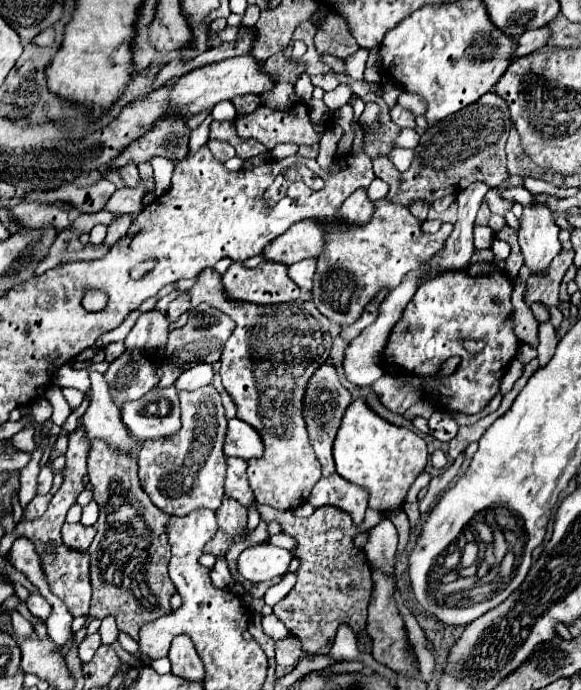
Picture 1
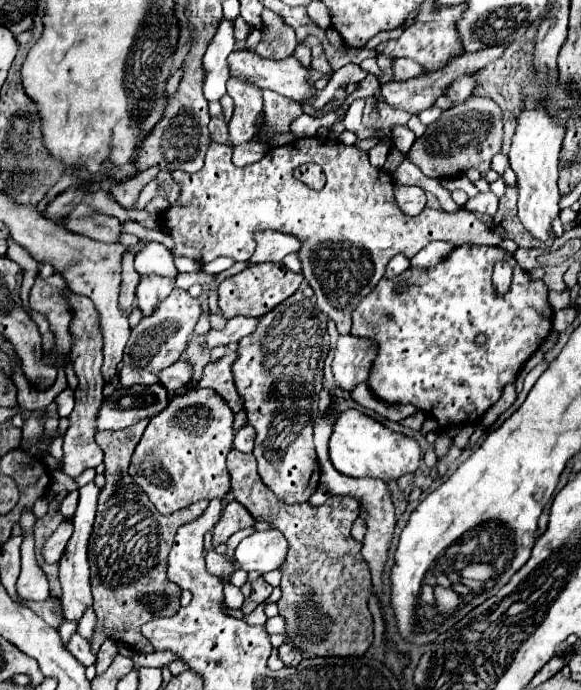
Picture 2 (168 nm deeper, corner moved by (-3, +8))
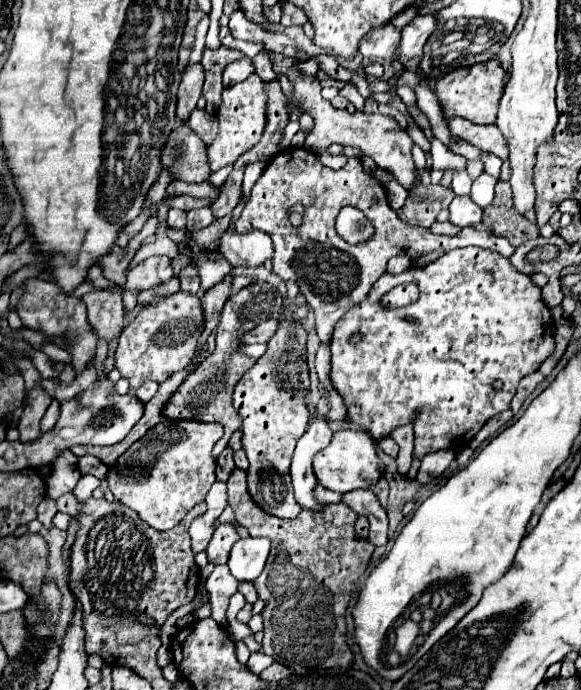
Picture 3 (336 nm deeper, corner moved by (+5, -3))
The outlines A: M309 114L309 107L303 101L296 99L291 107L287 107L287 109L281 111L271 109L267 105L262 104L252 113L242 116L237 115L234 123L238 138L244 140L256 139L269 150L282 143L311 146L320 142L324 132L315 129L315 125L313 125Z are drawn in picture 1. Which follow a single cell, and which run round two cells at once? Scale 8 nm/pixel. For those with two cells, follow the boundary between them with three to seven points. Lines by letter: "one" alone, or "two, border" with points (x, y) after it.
A: one

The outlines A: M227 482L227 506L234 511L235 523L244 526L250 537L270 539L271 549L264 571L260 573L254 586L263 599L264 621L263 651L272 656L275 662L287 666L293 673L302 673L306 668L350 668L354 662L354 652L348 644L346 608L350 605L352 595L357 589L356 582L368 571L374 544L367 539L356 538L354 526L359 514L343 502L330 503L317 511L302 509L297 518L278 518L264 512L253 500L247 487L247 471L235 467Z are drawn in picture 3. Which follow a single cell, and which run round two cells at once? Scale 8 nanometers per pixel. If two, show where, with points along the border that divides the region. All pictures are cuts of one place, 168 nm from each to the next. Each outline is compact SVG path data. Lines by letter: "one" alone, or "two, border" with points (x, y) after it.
A: one

